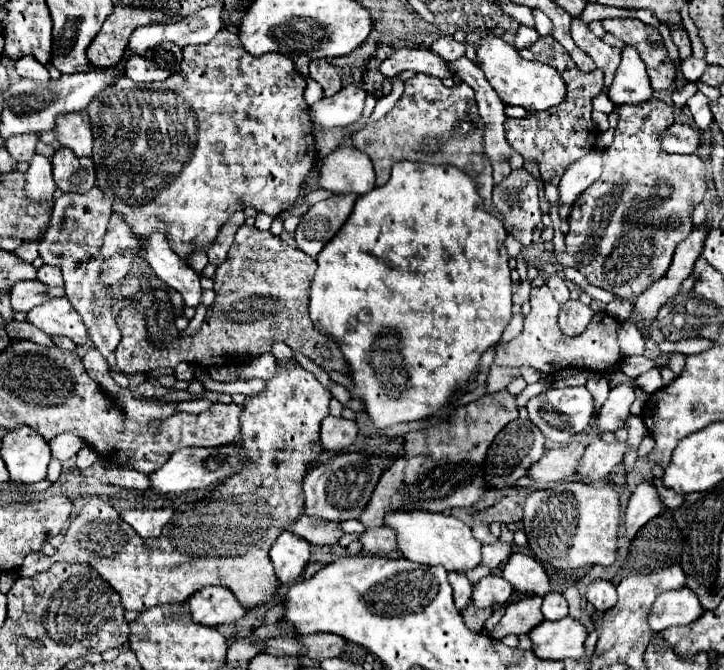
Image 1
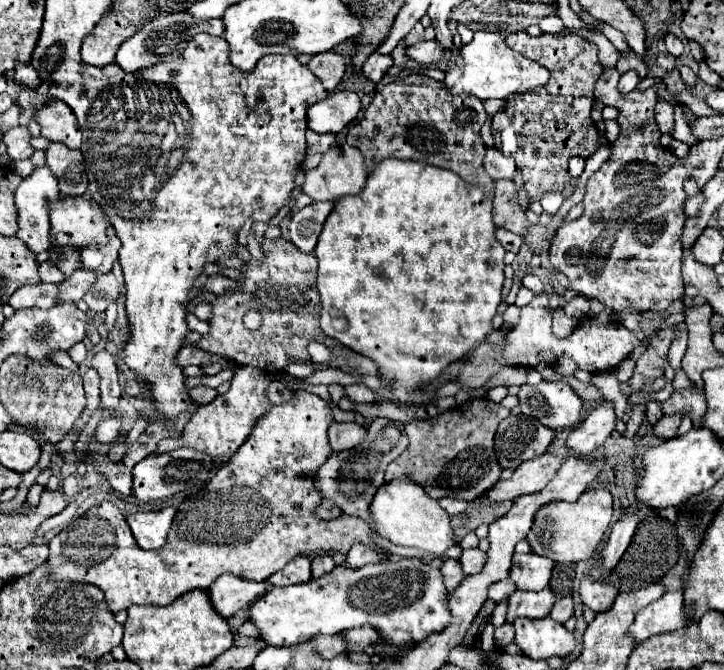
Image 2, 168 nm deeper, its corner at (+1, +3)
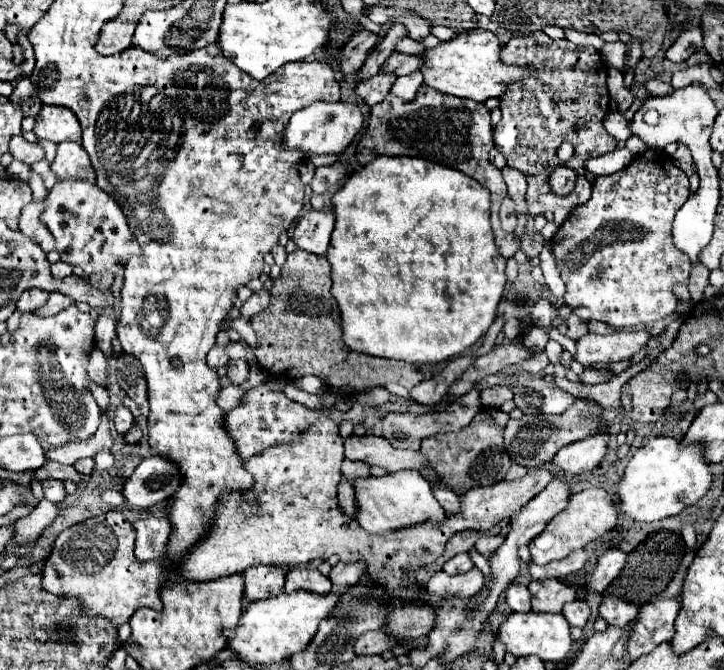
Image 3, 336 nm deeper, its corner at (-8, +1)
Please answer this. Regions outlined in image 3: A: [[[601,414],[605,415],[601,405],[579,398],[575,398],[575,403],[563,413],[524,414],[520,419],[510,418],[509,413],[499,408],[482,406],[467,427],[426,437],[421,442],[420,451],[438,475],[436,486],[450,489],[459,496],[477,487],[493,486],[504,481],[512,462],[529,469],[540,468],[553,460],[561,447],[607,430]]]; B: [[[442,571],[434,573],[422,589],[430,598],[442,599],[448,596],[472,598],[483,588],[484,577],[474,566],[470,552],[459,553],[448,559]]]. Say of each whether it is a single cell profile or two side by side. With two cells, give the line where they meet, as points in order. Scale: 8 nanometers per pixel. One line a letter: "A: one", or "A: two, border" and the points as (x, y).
A: two, border (509, 417), (503, 429), (503, 445), (508, 457), (512, 461)
B: two, border (474, 566), (467, 572), (458, 574), (449, 574), (444, 570), (442, 571)

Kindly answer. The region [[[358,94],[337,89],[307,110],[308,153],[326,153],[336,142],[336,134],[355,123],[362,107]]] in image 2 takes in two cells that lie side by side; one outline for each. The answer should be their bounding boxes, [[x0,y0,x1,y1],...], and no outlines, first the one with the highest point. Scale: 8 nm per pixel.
[[307,89,362,134],[306,129,336,153]]

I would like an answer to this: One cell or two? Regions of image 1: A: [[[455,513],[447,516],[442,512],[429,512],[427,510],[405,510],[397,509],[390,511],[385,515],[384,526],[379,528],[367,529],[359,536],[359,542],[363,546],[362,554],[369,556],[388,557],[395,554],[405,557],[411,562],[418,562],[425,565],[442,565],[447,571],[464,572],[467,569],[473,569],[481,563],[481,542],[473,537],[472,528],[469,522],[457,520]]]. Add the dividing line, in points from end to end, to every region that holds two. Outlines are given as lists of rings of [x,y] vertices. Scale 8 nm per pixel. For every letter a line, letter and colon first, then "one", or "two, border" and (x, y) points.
A: two, border (384, 525), (388, 526), (395, 533), (395, 550), (397, 553)

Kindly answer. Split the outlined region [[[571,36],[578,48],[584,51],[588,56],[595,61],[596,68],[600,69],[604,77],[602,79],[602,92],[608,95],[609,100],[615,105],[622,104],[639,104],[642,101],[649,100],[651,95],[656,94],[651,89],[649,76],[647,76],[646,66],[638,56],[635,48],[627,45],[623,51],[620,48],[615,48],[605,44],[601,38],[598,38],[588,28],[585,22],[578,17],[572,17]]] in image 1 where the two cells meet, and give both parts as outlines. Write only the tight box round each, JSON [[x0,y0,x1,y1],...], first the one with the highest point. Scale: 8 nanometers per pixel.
[[570,17,621,95],[609,45,654,105]]

